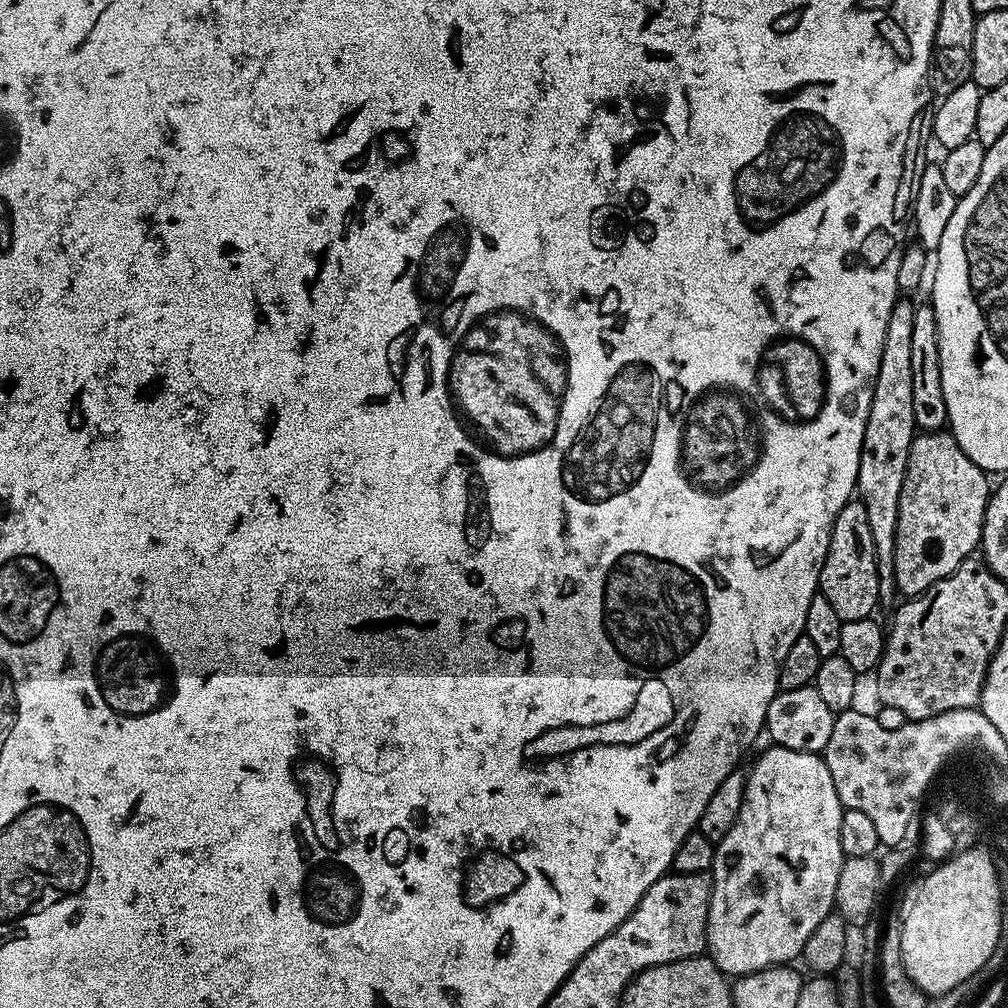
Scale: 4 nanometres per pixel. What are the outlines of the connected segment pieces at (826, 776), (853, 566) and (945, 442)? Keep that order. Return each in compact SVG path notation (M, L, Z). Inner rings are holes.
M768 746L768 749L757 758L752 764L752 769L747 769L746 779L744 782L744 797L742 798L742 806L738 810L738 818L734 822L734 826L730 826L730 834L726 834L726 838L722 838L715 845L716 853L712 859L712 866L710 869L710 895L708 898L708 938L706 941L707 951L710 953L710 959L717 964L723 972L729 977L739 978L746 975L748 972L757 972L763 968L774 968L777 966L787 965L792 962L792 959L799 957L803 953L806 946L806 938L810 938L810 934L814 934L814 930L818 926L818 922L822 922L822 918L826 918L833 911L836 903L836 887L838 886L838 870L842 870L845 862L844 851L842 850L842 842L838 842L838 830L842 827L842 814L845 807L840 803L838 798L838 790L834 790L834 778L830 778L830 770L826 770L826 762L823 755L814 752L799 752L798 750L790 750L789 748L782 748L779 746Z
M853 498L838 510L838 518L834 518L834 526L830 534L830 542L826 550L826 558L820 571L819 595L830 602L830 607L838 614L841 622L845 620L866 620L880 604L880 575L876 565L876 547L870 535L870 522L866 522L866 506L858 498Z
M951 431L920 432L913 435L912 445L908 451L906 474L902 482L902 494L898 498L898 530L896 531L896 545L894 546L894 574L892 576L896 579L896 591L901 597L911 598L922 594L927 588L934 586L934 582L938 582L942 578L946 578L954 570L958 570L958 566L975 553L972 551L975 548L977 551L981 547L984 535L984 515L988 509L988 497L990 495L988 480L990 480L989 473L983 472L978 466L974 466L974 462L970 462L970 458L966 458L962 446L958 446L958 442L952 436Z

